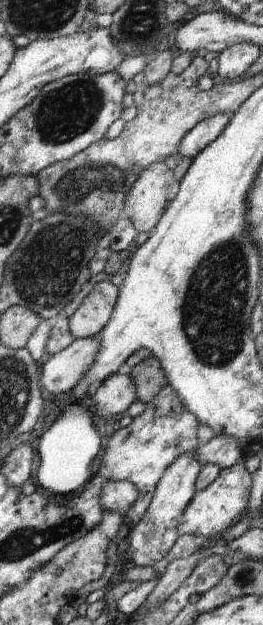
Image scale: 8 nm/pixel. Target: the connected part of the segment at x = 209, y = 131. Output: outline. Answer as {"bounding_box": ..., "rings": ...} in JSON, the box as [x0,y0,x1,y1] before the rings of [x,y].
{"bounding_box":[178,112,232,159],"rings":[[[221,112],[201,120],[178,144],[178,152],[181,157],[192,157],[193,159],[220,134],[232,115],[231,112]]]}

